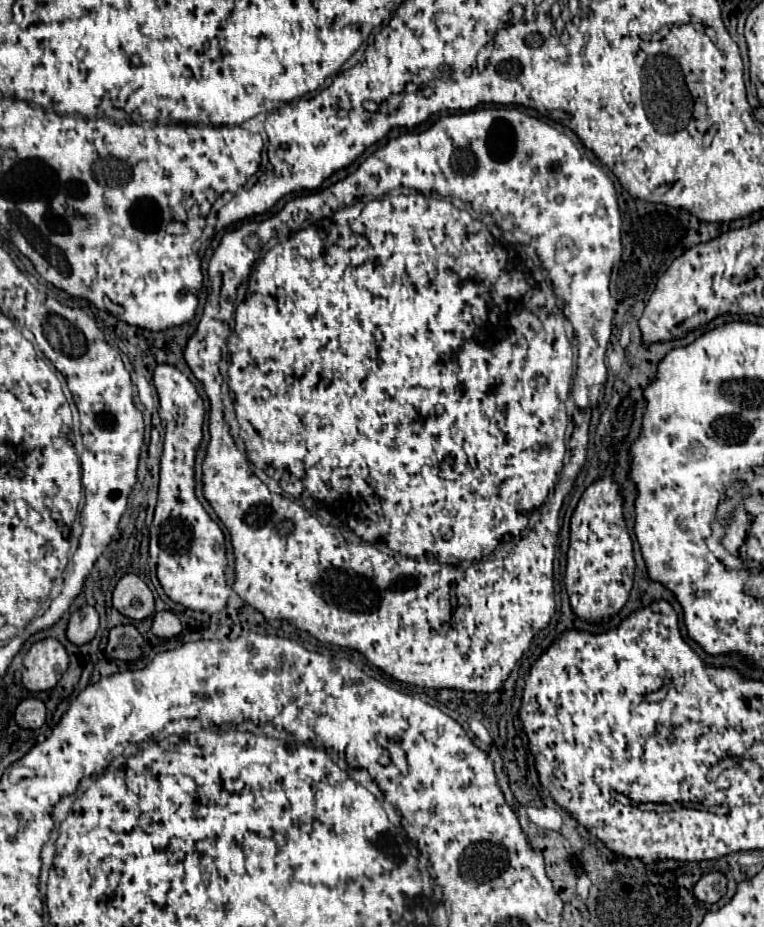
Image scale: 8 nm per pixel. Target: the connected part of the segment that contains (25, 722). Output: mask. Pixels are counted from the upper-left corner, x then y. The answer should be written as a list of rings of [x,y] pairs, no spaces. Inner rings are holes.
[[[37,698],[23,700],[15,710],[15,720],[21,728],[31,728],[31,730],[41,728],[46,721],[45,704]]]

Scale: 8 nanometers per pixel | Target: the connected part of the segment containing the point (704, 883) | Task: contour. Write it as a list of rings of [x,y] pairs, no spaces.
[[[711,872],[701,876],[693,888],[695,898],[707,904],[715,904],[725,894],[725,890],[727,890],[727,880],[721,872]]]

